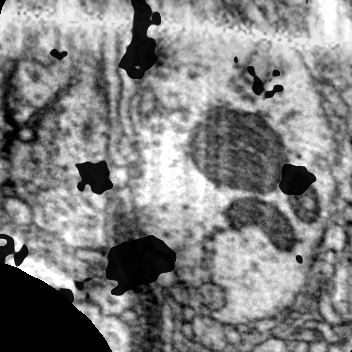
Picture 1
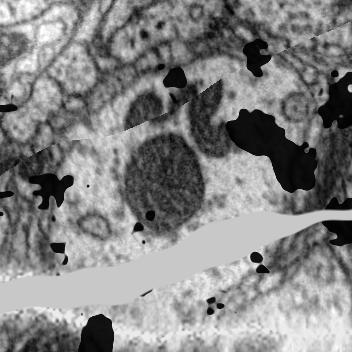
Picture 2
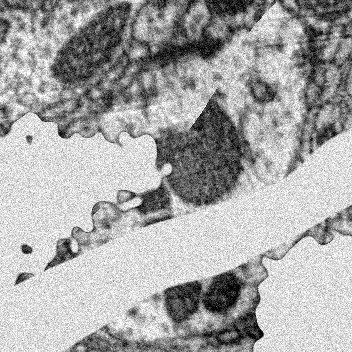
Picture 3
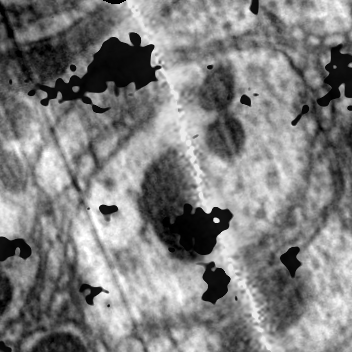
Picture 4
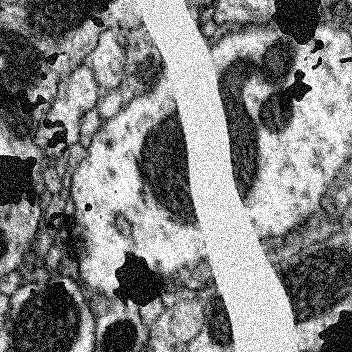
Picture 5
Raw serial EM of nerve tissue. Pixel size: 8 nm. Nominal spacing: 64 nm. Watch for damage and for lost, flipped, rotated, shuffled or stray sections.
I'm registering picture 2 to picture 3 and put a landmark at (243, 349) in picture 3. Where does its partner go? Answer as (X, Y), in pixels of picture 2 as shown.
(127, 46)

